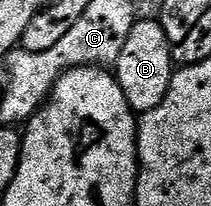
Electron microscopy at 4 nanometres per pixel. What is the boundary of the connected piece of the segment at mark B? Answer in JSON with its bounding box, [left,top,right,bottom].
[113,19,173,114]

